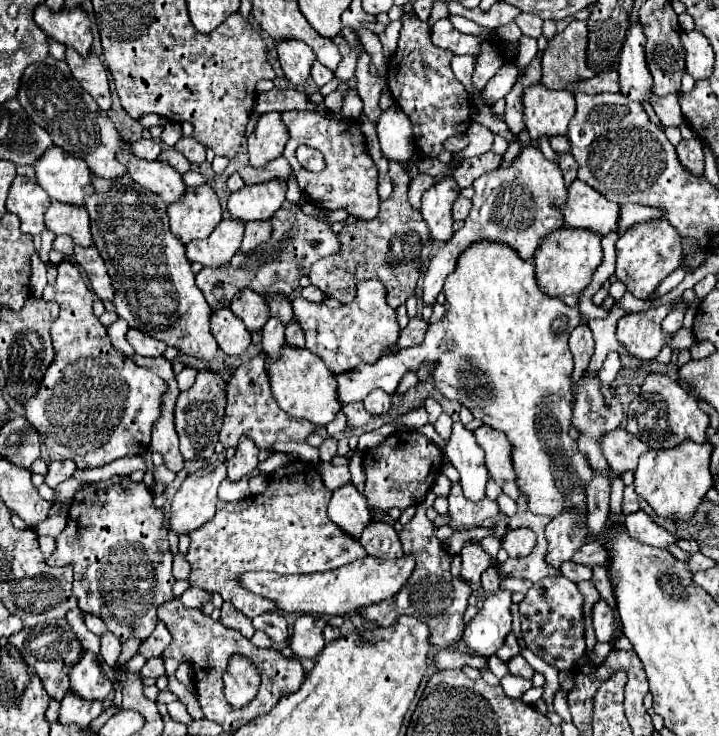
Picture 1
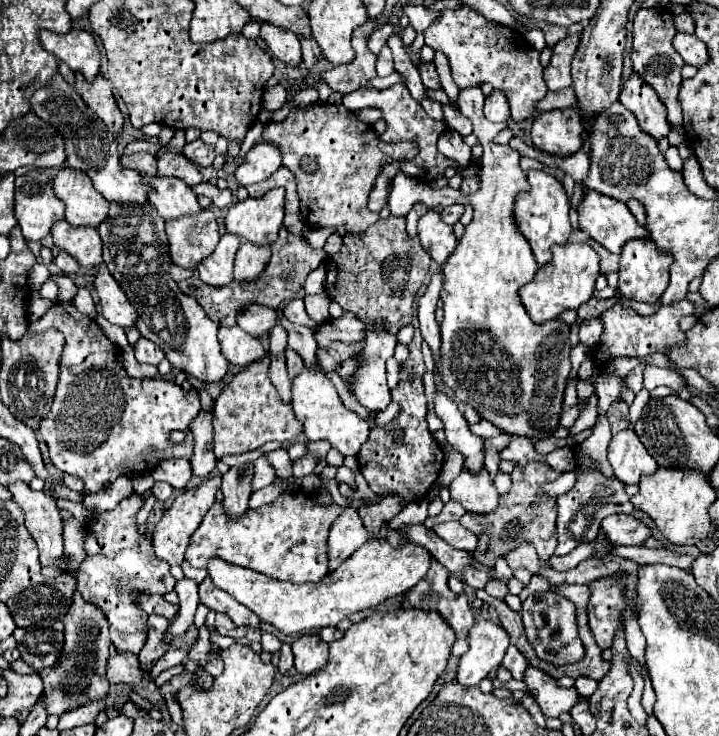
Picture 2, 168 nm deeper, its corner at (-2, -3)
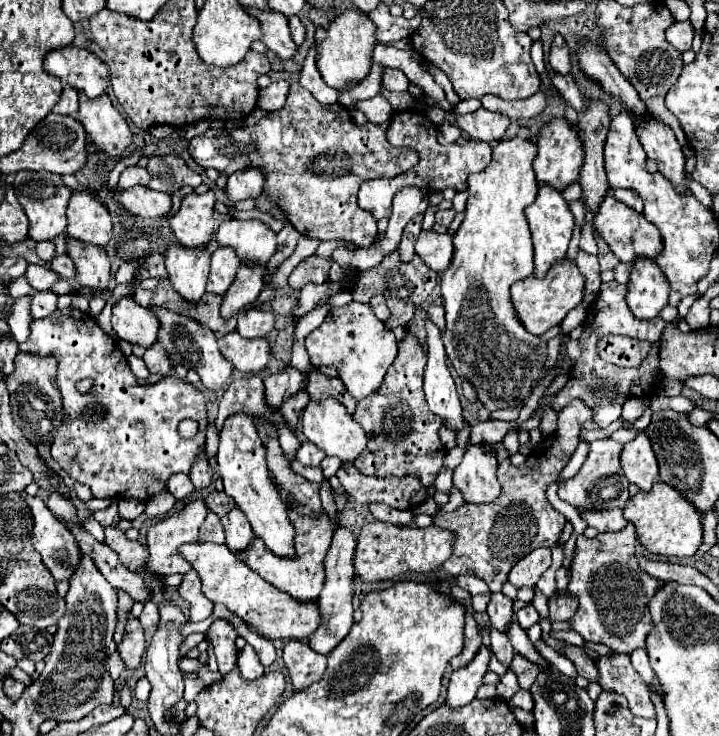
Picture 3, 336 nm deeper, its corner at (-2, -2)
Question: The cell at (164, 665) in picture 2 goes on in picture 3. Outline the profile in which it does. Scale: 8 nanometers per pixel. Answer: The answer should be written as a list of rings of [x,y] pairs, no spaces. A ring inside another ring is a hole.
[[[143,677],[137,682],[137,688],[135,688],[135,698],[139,702],[147,702],[151,691],[151,685],[147,678]]]

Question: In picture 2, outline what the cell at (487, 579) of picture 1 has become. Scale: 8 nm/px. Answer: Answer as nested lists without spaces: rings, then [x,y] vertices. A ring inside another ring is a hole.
[[[491,579],[487,585],[485,585],[485,591],[491,595],[491,597],[497,597],[497,599],[503,599],[509,591],[507,591],[507,585],[497,581],[497,579]]]

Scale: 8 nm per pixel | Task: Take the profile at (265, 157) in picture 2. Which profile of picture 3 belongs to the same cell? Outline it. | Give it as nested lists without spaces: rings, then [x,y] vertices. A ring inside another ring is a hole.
[[[241,170],[235,176],[229,176],[227,186],[225,186],[225,194],[231,200],[231,204],[239,202],[239,200],[247,200],[247,198],[257,198],[261,188],[265,184],[265,176],[259,174],[259,170]]]

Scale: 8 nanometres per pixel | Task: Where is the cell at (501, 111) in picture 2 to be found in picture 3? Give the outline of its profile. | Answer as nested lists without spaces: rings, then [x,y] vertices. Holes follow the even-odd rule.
[[[479,108],[475,114],[447,114],[447,124],[457,124],[459,128],[465,128],[467,134],[471,136],[471,140],[479,140],[479,142],[499,142],[503,140],[503,134],[509,126],[509,120],[503,118],[503,114],[491,114],[485,108]]]

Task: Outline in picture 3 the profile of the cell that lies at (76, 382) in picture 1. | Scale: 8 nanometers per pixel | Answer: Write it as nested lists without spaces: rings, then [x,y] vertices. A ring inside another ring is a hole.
[[[75,308],[55,310],[51,316],[33,320],[31,334],[27,342],[19,344],[21,352],[29,352],[35,356],[53,356],[57,358],[57,382],[63,396],[65,420],[59,428],[55,442],[51,444],[53,460],[75,480],[87,484],[95,498],[135,498],[149,500],[151,496],[167,490],[167,482],[177,472],[191,472],[195,458],[205,450],[205,434],[207,434],[207,412],[203,394],[191,384],[183,382],[177,376],[161,378],[157,384],[147,386],[139,384],[127,366],[127,358],[119,350],[117,342],[107,336],[99,324],[93,320],[89,312],[81,312]],[[83,378],[93,378],[95,386],[87,394],[79,394],[77,382]],[[191,418],[199,422],[199,432],[185,440],[179,436],[177,426],[181,420]]]

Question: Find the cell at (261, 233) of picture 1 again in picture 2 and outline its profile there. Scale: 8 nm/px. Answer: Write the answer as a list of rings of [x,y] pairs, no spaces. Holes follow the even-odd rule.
[[[241,243],[237,257],[235,257],[235,279],[237,281],[253,281],[269,263],[271,249],[267,245],[255,243]]]

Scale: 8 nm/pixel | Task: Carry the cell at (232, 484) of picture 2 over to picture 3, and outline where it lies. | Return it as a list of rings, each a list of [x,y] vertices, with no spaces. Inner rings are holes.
[[[235,508],[235,510],[231,510],[231,514],[223,516],[221,522],[223,522],[223,528],[225,528],[225,538],[227,538],[225,544],[227,544],[227,548],[233,554],[245,552],[251,546],[253,538],[255,538],[245,514],[239,508]]]

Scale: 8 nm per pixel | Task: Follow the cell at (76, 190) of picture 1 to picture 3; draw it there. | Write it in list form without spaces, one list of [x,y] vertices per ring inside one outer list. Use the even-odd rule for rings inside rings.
[[[73,192],[67,208],[67,236],[85,244],[107,246],[111,240],[111,214],[89,192]]]

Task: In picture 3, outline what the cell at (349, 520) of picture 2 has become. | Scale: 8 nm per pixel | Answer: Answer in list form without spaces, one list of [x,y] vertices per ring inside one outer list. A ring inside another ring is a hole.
[[[339,528],[333,536],[331,548],[325,558],[325,586],[319,596],[319,614],[321,614],[321,626],[309,636],[309,646],[319,652],[319,654],[329,654],[351,630],[353,626],[353,578],[355,578],[355,568],[353,568],[353,554],[355,554],[355,534],[347,528]]]

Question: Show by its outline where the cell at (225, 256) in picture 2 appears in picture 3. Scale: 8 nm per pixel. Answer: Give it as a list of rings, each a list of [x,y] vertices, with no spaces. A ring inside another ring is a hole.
[[[217,248],[211,256],[211,272],[209,272],[209,282],[207,282],[207,292],[213,294],[225,294],[231,282],[235,280],[237,268],[241,266],[239,258],[231,254],[227,248]]]

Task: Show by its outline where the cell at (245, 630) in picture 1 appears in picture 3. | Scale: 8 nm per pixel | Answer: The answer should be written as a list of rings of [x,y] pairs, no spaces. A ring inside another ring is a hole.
[[[215,620],[209,626],[207,636],[213,644],[213,652],[215,652],[215,658],[217,658],[217,664],[219,664],[219,672],[221,672],[221,676],[225,676],[237,664],[237,652],[239,652],[235,648],[237,632],[227,620]]]

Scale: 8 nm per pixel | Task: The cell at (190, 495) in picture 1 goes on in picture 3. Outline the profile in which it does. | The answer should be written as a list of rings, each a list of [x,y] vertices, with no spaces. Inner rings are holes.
[[[193,500],[181,512],[173,512],[171,516],[155,522],[149,528],[149,532],[147,532],[147,550],[149,550],[147,568],[153,574],[187,574],[191,570],[191,564],[185,562],[183,558],[179,558],[177,550],[181,544],[197,542],[197,532],[199,532],[199,526],[203,524],[203,518],[207,516],[207,512],[209,510],[203,500]]]

